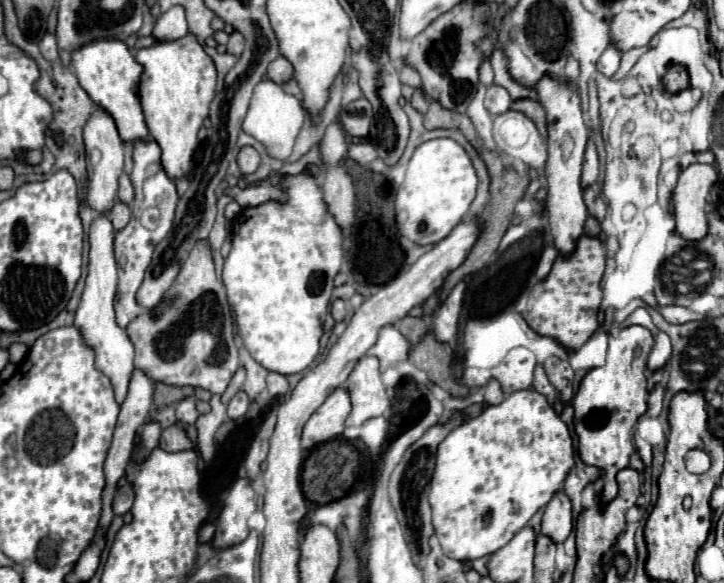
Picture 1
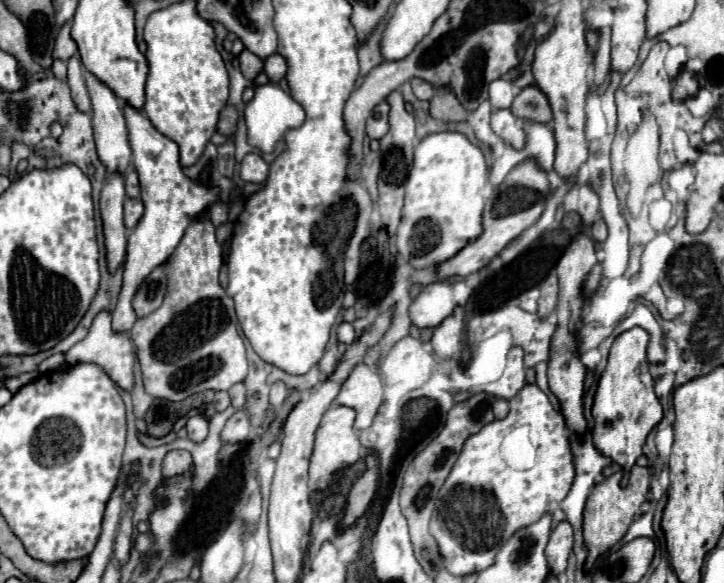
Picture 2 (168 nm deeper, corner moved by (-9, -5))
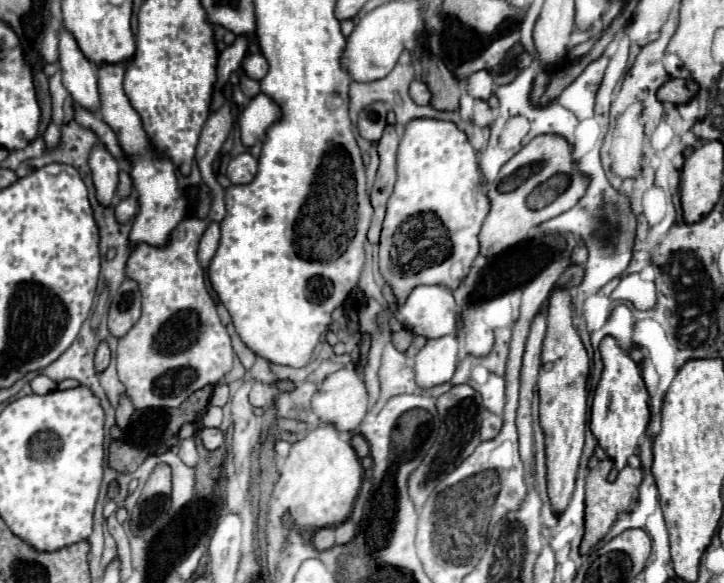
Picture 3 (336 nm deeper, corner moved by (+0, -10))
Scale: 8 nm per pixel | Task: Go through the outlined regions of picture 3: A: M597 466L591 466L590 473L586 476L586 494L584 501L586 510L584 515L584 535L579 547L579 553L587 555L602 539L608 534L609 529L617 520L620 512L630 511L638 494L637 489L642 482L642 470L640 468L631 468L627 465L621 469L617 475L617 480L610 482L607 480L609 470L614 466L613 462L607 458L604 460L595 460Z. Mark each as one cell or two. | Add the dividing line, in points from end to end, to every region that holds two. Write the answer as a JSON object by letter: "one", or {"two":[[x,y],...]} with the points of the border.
{"A":"one"}

